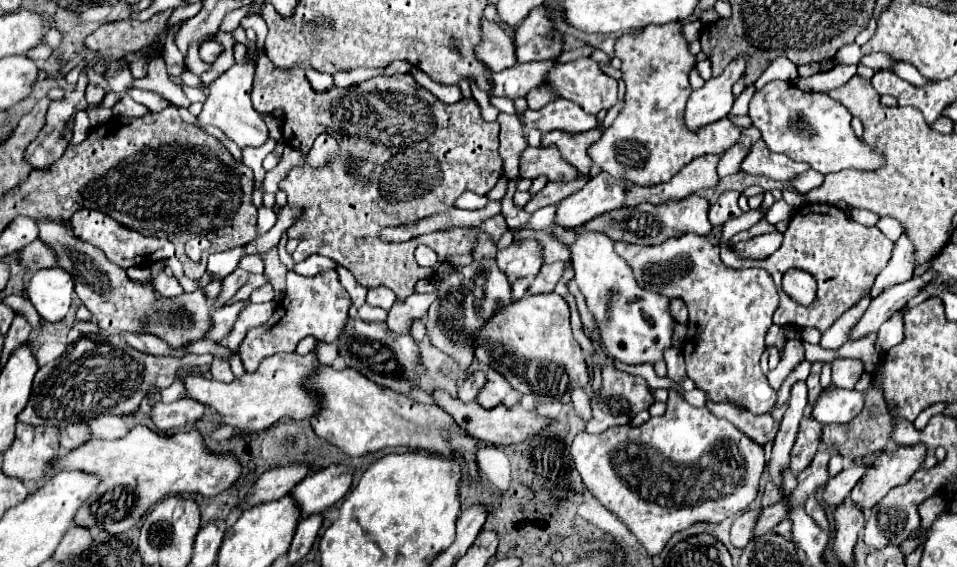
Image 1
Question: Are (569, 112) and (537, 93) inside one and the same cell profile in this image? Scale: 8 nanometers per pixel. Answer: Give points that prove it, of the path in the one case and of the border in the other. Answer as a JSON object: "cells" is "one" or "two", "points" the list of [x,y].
{"cells":"two","points":[[529,109],[535,111],[541,110],[549,101],[557,100],[559,97]]}

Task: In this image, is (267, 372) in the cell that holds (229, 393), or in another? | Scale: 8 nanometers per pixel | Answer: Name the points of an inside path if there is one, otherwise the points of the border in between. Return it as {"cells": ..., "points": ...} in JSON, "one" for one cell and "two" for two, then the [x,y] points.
{"cells":"one","points":[[240,391]]}

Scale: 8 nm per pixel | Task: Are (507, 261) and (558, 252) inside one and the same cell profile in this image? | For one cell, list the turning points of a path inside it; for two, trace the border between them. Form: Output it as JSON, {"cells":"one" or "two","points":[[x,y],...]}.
{"cells":"two","points":[[514,239],[534,238],[535,240],[538,240],[538,242],[540,242],[542,246],[543,260],[545,264]]}

